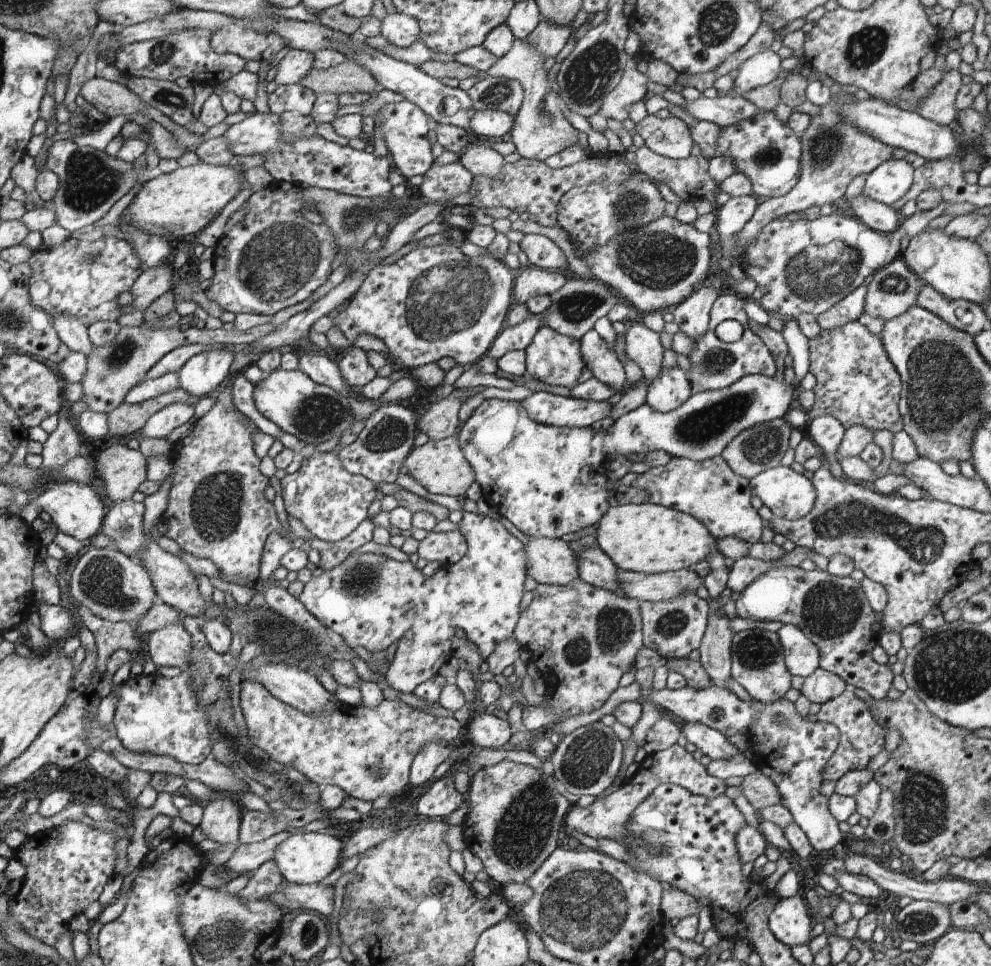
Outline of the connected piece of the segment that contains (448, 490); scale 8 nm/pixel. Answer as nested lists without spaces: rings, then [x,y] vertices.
[[[458,435],[441,441],[430,439],[425,445],[413,447],[404,465],[414,479],[432,494],[462,498],[470,484],[475,481],[475,469],[463,450],[460,450]]]

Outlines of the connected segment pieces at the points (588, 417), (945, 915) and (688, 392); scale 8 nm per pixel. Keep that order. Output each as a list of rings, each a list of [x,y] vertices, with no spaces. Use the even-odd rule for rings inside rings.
[[[546,391],[536,392],[522,402],[533,419],[559,427],[591,427],[610,416],[614,406],[609,401],[563,397]]]
[[[913,899],[894,913],[893,930],[899,941],[934,943],[950,928],[951,916],[947,905],[942,903]]]
[[[677,366],[667,371],[662,368],[662,374],[649,386],[645,404],[661,413],[669,413],[692,395],[692,384],[685,370]]]

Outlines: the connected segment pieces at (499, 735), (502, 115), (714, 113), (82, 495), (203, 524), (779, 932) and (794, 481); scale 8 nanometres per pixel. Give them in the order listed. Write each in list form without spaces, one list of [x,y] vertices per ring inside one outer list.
[[[488,712],[485,714],[473,713],[472,718],[465,724],[464,733],[467,733],[469,736],[469,741],[482,748],[505,748],[507,747],[508,740],[512,736],[510,730],[510,724],[507,720],[498,718]]]
[[[502,109],[478,110],[471,118],[470,126],[476,134],[506,139],[514,128],[514,116]]]
[[[719,95],[709,99],[700,96],[694,102],[680,106],[699,121],[710,121],[721,127],[735,125],[746,119],[753,119],[758,113],[766,112],[753,105],[747,98],[734,95]]]
[[[74,481],[57,483],[52,488],[46,489],[42,494],[38,495],[35,501],[41,510],[51,515],[51,520],[58,531],[69,534],[81,543],[91,543],[92,536],[94,534],[98,535],[100,526],[103,526],[102,520],[104,520],[104,514],[106,514],[104,512],[104,502],[102,502],[100,494],[88,483],[77,483]]]
[[[229,381],[215,393],[217,402],[196,422],[194,431],[178,442],[173,450],[173,468],[176,474],[168,493],[167,509],[162,520],[169,526],[166,536],[179,544],[187,554],[199,559],[210,559],[222,573],[224,580],[243,586],[251,586],[258,578],[262,551],[266,538],[272,533],[278,533],[285,539],[294,542],[298,537],[290,526],[283,531],[281,522],[274,512],[274,503],[264,498],[264,490],[268,486],[268,478],[258,470],[260,458],[254,454],[252,432],[254,424],[244,425],[242,417],[233,412],[234,402]]]
[[[801,892],[782,894],[779,903],[769,914],[772,934],[790,948],[808,945],[814,924],[810,908]]]
[[[783,465],[757,474],[750,481],[750,488],[774,516],[791,521],[805,517],[812,510],[817,495],[810,479]]]

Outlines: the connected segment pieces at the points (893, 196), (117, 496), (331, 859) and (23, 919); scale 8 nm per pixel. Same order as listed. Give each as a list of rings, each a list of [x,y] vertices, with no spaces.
[[[906,158],[888,159],[867,175],[863,195],[891,206],[912,186],[914,171]]]
[[[116,444],[97,452],[95,455],[95,466],[97,470],[97,479],[104,480],[106,484],[106,494],[115,502],[131,499],[138,486],[147,480],[147,459],[140,450],[130,449],[128,445]]]
[[[300,833],[284,839],[274,853],[274,862],[283,871],[284,878],[295,885],[311,885],[324,880],[334,868],[338,867],[342,854],[342,841],[334,836],[320,833]]]
[[[82,821],[27,835],[15,851],[16,858],[25,866],[21,889],[9,900],[9,914],[15,925],[32,938],[54,946],[64,926],[88,904],[96,903],[106,882],[112,878],[116,840],[114,832],[90,828]]]

